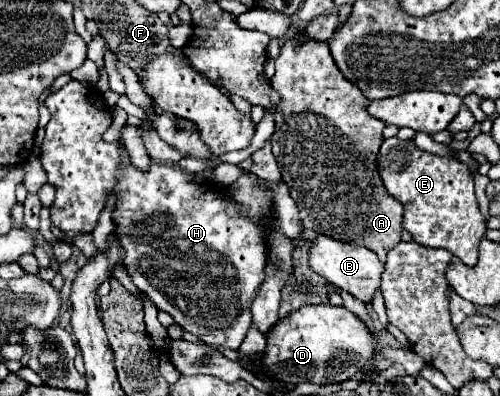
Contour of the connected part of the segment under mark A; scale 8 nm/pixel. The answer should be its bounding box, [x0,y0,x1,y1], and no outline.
[270,29,404,263]

